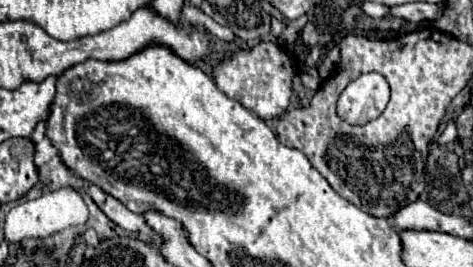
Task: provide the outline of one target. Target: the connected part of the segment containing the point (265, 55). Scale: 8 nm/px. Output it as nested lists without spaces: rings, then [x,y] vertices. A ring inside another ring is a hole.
[[[260,42],[248,52],[236,52],[228,60],[222,60],[214,68],[214,78],[218,88],[240,102],[244,108],[256,112],[260,118],[270,120],[284,114],[290,102],[292,76],[294,76],[294,60],[280,50],[280,46],[272,42]]]

